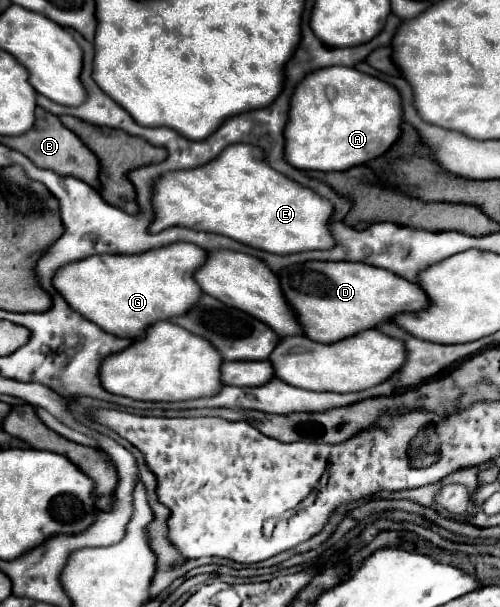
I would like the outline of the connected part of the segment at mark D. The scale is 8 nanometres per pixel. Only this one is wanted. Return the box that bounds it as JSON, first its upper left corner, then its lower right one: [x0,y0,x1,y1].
[281,262,429,344]

